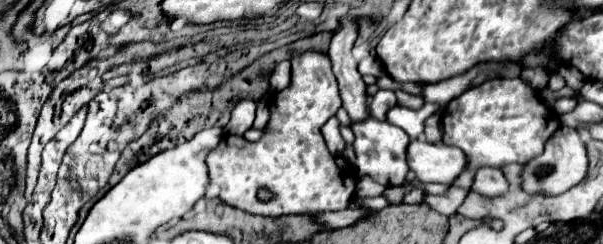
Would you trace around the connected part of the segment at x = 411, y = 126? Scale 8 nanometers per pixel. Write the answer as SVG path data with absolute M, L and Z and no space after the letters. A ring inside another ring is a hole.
M425 102L419 110L411 110L411 108L403 108L403 106L393 106L387 112L387 122L395 124L399 128L403 128L411 138L423 138L423 128L425 128L425 120L439 110L437 104Z

